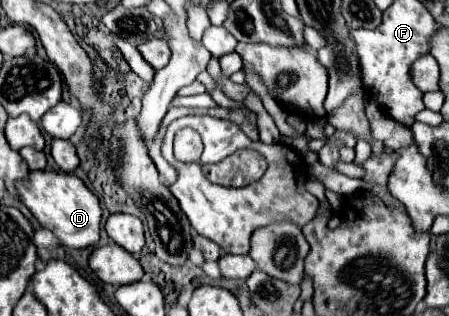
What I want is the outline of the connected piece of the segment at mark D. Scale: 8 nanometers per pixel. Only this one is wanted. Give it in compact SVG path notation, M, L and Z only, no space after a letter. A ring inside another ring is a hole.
M40 170L32 172L28 182L20 182L16 188L20 192L22 202L30 208L40 226L54 232L64 246L82 250L94 246L100 240L100 220L102 220L100 202L78 176Z

